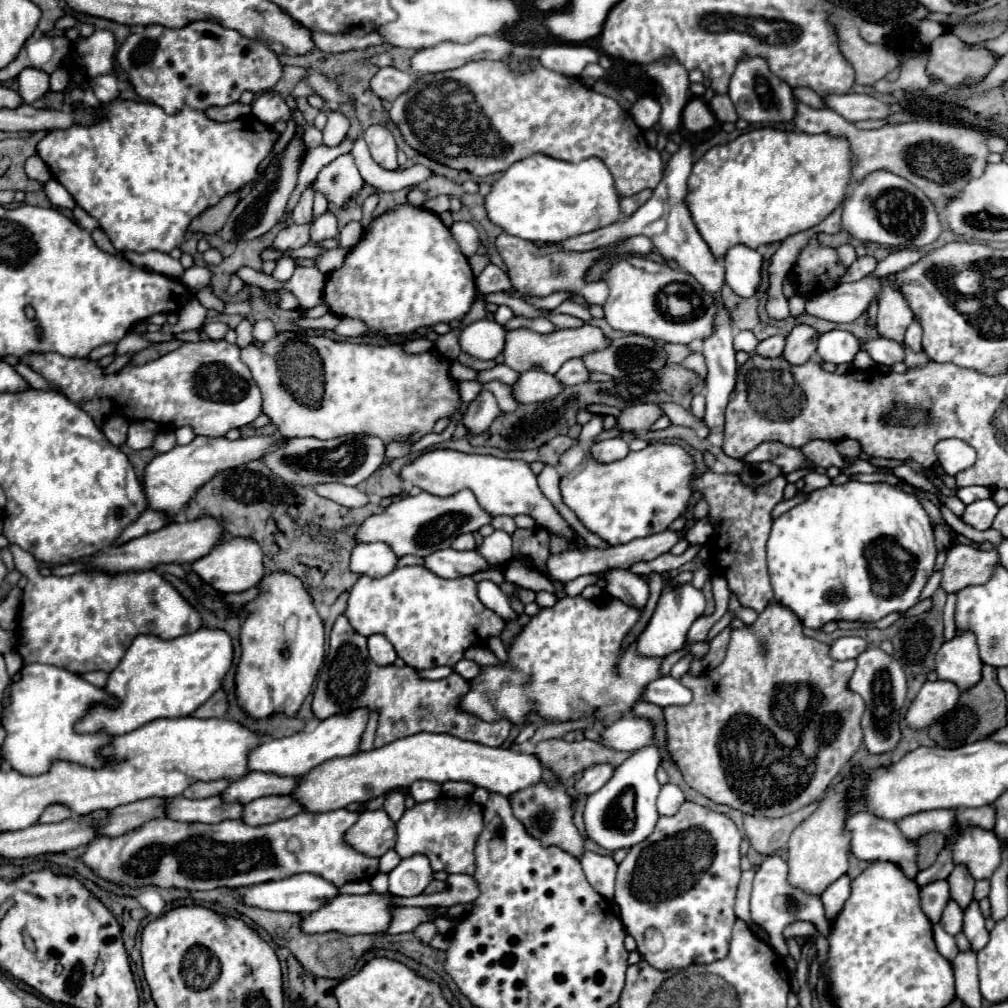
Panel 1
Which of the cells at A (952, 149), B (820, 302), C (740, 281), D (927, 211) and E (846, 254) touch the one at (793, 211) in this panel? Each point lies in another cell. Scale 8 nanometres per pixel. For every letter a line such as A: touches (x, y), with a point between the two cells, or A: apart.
A: touches (832, 137)
B: apart
C: touches (740, 244)
D: touches (846, 193)
E: apart

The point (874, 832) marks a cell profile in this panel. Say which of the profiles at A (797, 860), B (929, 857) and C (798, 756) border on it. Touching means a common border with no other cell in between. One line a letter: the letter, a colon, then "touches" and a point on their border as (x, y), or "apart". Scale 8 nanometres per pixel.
A: touches (848, 835)
B: touches (915, 858)
C: apart

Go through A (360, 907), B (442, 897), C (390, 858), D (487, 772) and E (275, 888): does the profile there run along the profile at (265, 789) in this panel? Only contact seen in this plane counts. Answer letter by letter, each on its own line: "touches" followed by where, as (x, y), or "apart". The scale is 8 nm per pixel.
A: apart
B: apart
C: apart
D: touches (294, 786)
E: apart

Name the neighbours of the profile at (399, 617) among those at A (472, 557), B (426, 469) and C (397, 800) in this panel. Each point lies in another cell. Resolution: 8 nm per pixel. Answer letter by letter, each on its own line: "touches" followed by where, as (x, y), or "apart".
A: touches (442, 576)
B: apart
C: apart

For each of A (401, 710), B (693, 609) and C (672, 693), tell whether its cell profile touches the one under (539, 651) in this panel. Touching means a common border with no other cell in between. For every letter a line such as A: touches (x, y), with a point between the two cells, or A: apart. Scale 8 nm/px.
A: touches (477, 714)
B: touches (644, 656)
C: touches (647, 684)

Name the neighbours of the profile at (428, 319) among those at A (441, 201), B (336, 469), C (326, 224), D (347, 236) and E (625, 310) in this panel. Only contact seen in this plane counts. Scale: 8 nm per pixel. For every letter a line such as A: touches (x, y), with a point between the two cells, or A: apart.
A: touches (430, 211)
B: apart
C: apart
D: touches (358, 242)
E: apart

